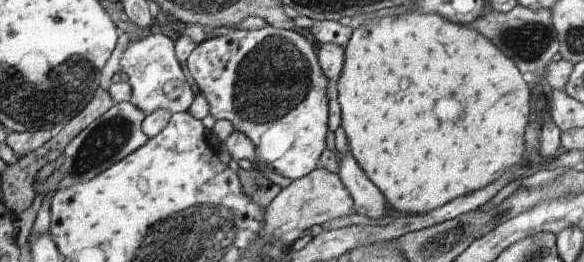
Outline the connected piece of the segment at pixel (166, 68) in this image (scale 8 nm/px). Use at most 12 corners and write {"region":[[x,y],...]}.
{"region":[[164,34],[120,58],[130,101],[147,116],[187,112],[193,89]]}

